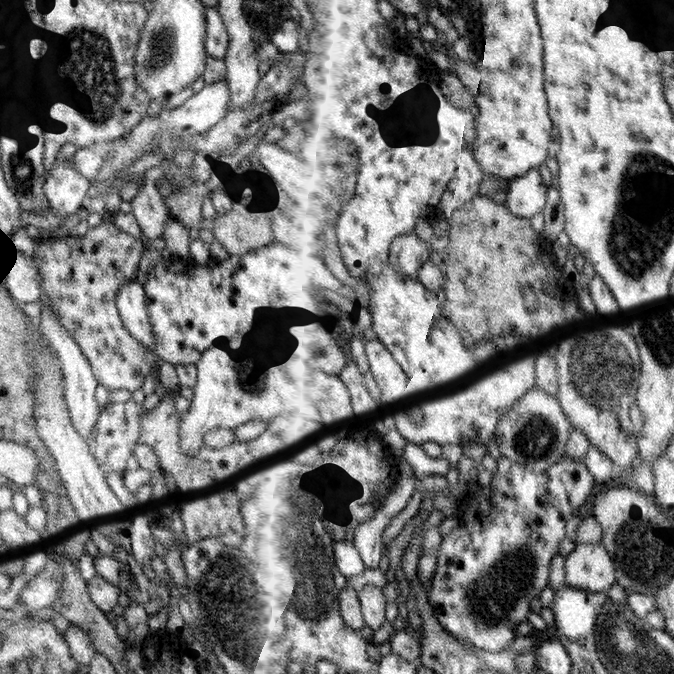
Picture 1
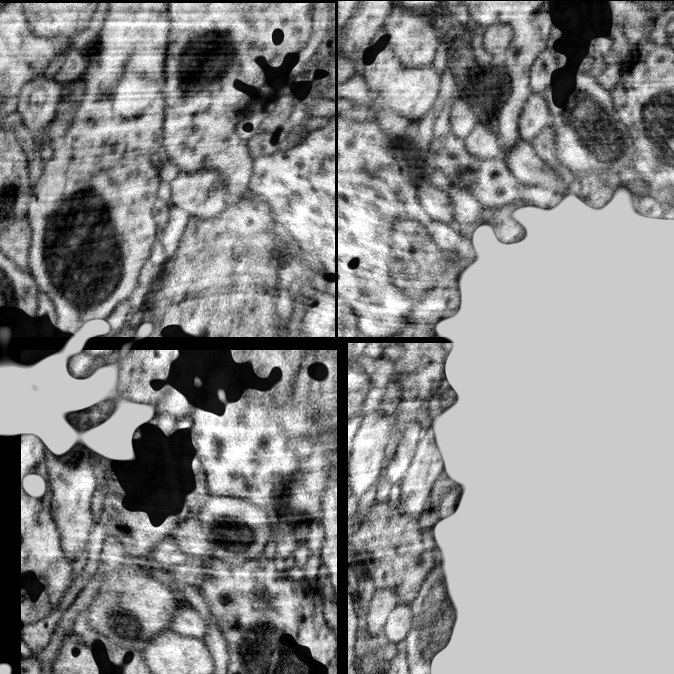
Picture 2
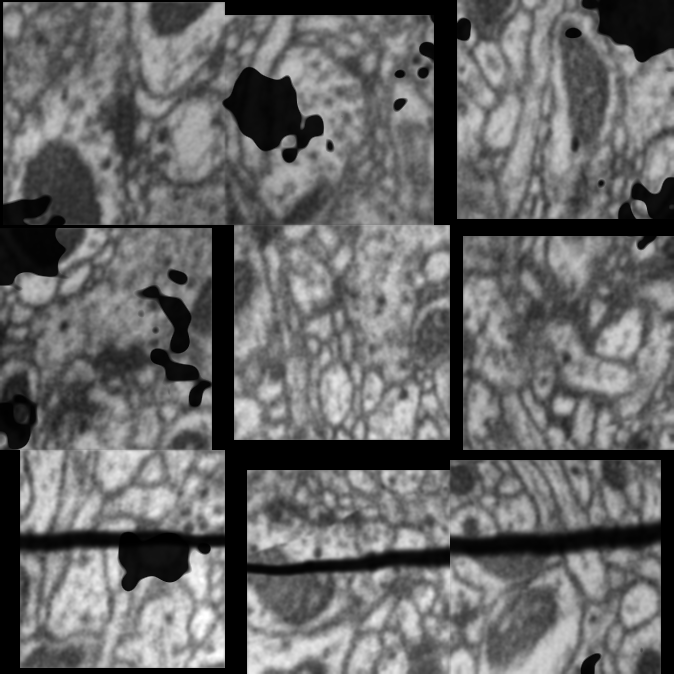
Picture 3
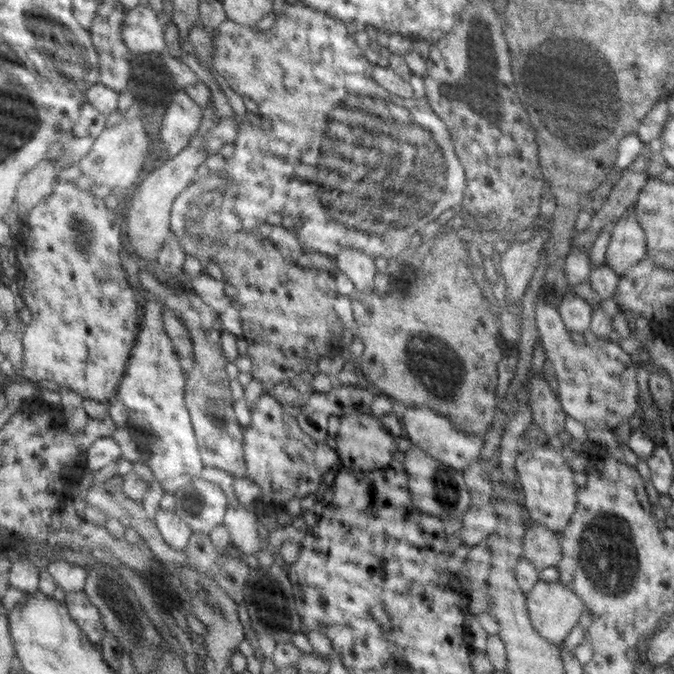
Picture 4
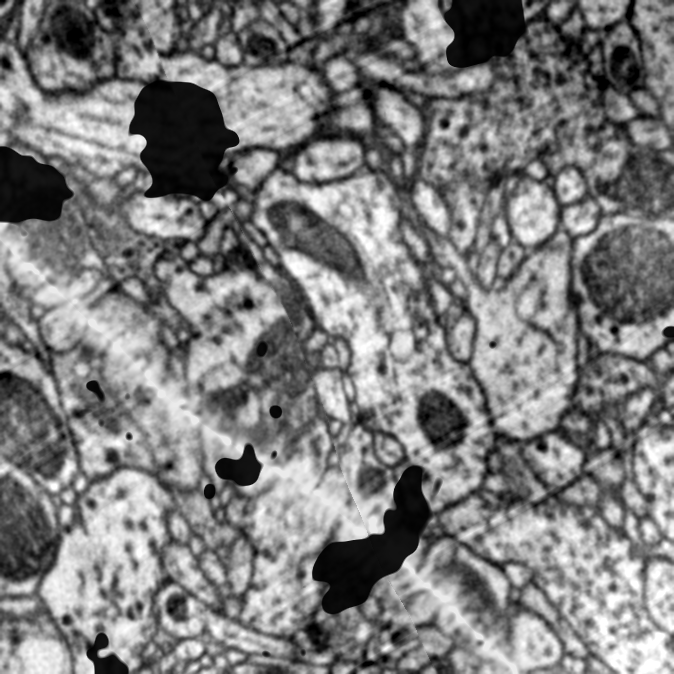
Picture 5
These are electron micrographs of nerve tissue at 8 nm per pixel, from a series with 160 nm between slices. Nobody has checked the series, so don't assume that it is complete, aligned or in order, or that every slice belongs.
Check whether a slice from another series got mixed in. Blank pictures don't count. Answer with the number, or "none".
5

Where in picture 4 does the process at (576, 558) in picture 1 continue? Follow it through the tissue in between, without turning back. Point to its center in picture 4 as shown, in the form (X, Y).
(551, 608)

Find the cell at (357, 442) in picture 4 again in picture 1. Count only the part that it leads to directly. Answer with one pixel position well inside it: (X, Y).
(385, 370)

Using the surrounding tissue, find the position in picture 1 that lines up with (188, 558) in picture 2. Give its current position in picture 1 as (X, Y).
(571, 469)

